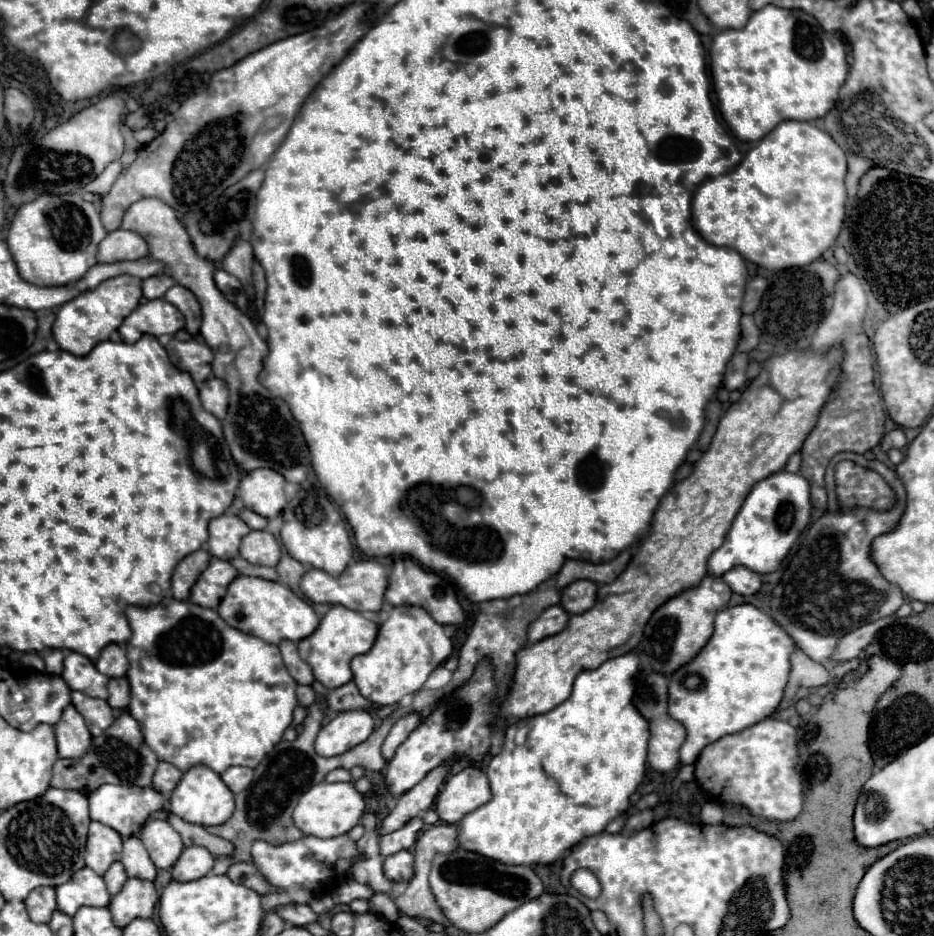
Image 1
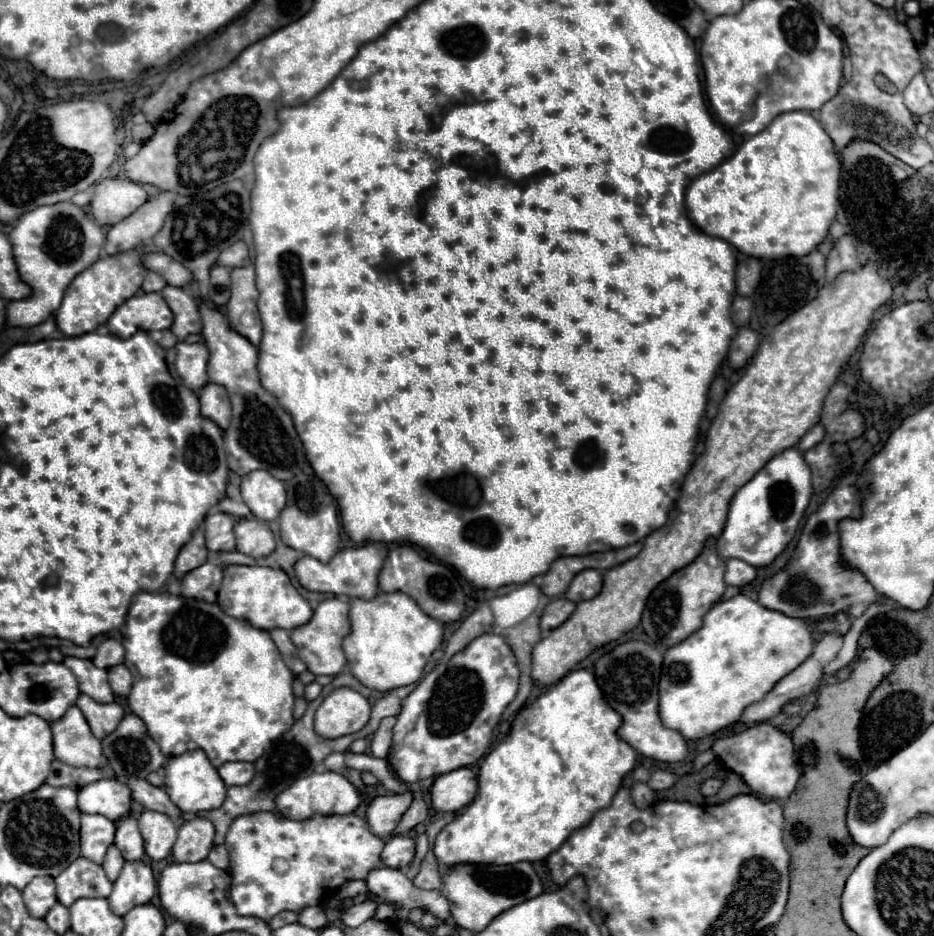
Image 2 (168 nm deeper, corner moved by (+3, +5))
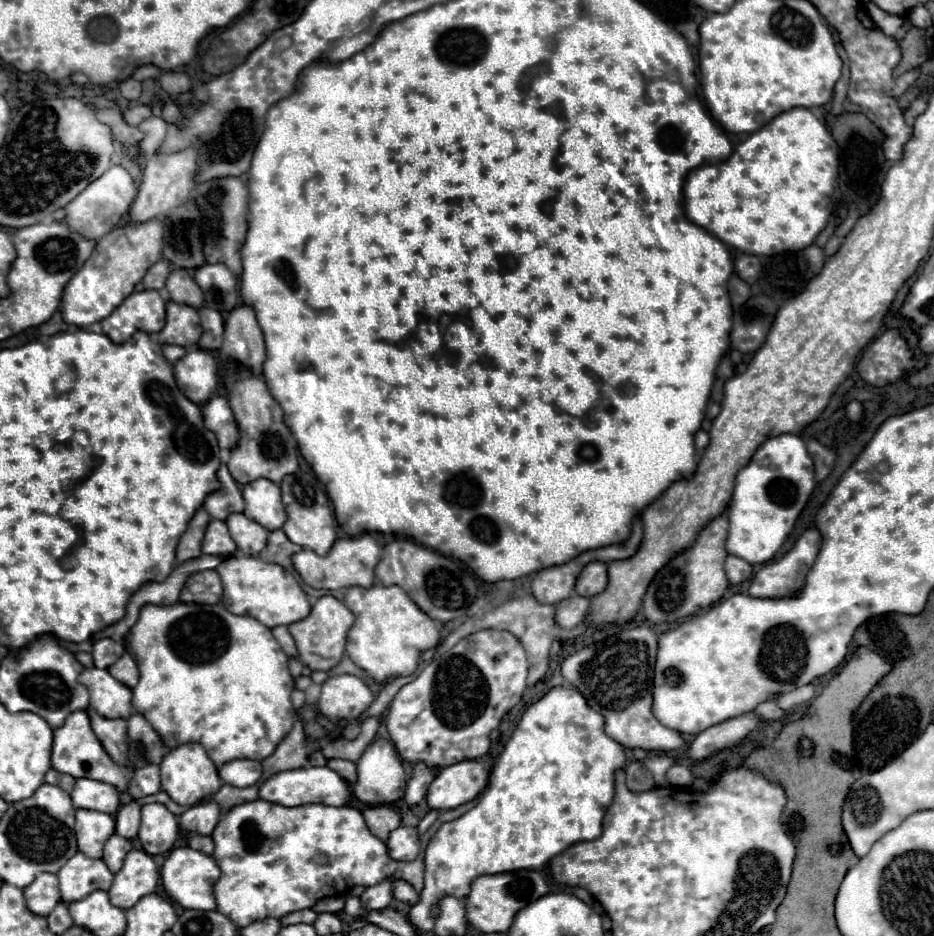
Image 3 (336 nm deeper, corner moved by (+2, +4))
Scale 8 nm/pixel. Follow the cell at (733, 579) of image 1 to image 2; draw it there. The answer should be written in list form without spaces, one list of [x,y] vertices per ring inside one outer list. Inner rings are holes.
[[[731,558],[727,560],[727,568],[725,568],[725,582],[729,586],[745,586],[755,578],[755,568],[743,560]]]

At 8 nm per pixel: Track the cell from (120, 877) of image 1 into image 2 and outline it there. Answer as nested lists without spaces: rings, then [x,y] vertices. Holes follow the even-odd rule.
[[[111,844],[109,850],[107,850],[107,856],[105,856],[105,860],[103,860],[103,870],[107,872],[107,878],[109,878],[111,882],[117,880],[117,876],[119,876],[119,872],[121,872],[123,864],[125,864],[125,858],[121,856],[119,848],[117,848],[115,844]]]

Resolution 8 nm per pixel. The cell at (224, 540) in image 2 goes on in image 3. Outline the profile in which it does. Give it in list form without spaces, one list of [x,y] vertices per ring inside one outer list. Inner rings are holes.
[[[212,519],[208,523],[206,537],[204,537],[204,543],[202,543],[202,553],[220,555],[220,557],[232,557],[236,553],[236,543],[232,541],[224,521]]]

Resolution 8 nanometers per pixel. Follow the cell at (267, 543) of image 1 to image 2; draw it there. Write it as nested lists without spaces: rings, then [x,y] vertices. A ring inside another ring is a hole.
[[[241,518],[241,520],[237,520],[233,532],[235,532],[235,540],[237,540],[237,550],[247,556],[261,558],[275,550],[273,532],[261,520]]]

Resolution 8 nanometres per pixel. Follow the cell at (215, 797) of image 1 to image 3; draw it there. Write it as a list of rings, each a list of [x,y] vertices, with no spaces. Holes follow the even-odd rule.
[[[188,743],[188,745],[172,749],[160,763],[160,773],[162,773],[162,789],[170,795],[174,803],[182,807],[196,805],[196,801],[210,797],[222,785],[214,763],[210,761],[206,749],[200,743]]]

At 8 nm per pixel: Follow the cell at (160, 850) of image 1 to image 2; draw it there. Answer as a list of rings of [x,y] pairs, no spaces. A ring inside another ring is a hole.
[[[143,810],[139,816],[139,830],[143,836],[145,854],[151,860],[163,860],[171,852],[177,836],[177,824],[173,818],[161,812]]]

